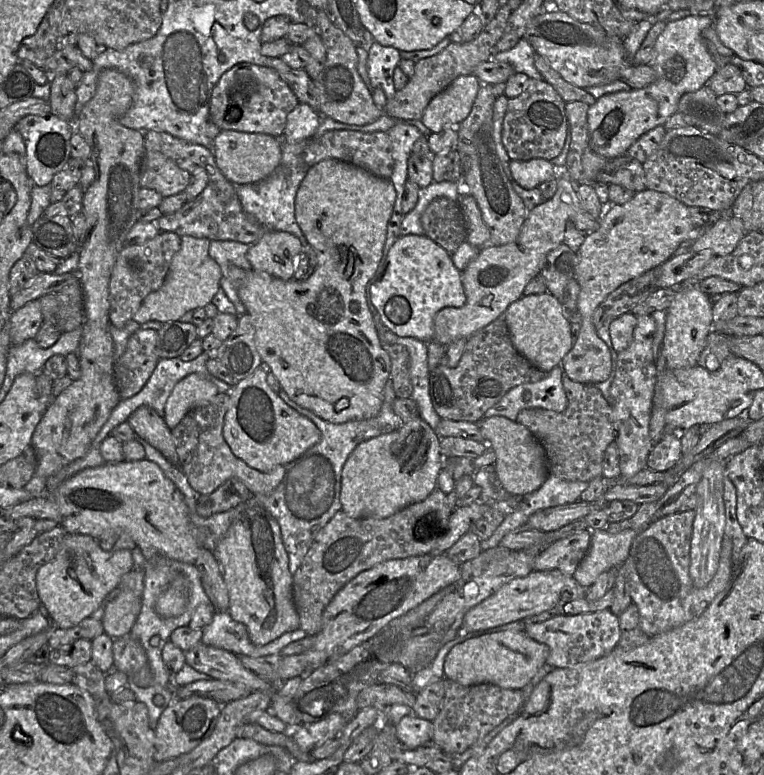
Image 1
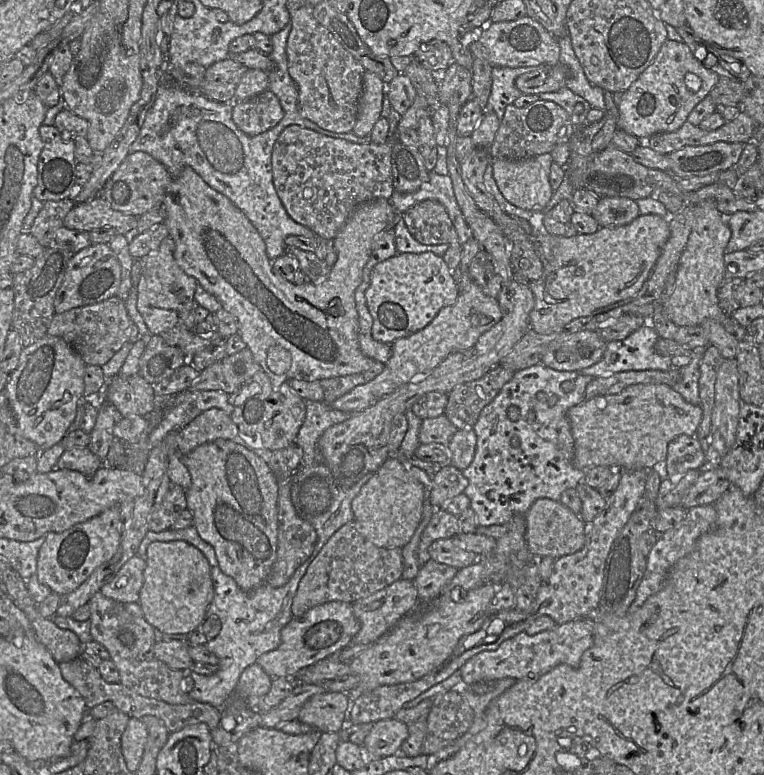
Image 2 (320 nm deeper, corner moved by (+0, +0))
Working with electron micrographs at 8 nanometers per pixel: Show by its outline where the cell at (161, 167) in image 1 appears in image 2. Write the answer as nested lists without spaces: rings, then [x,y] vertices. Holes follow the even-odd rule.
[[[137,151],[127,155],[98,196],[106,200],[112,209],[139,217],[162,205],[172,180],[173,177],[159,161],[145,152]]]

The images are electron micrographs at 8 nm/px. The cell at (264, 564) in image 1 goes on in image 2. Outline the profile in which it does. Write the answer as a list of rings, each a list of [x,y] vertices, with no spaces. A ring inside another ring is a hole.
[[[218,439],[216,441],[200,445],[187,455],[183,455],[182,461],[187,467],[192,480],[190,488],[186,491],[186,500],[187,509],[193,515],[193,526],[196,528],[200,538],[213,547],[222,572],[234,579],[237,585],[244,591],[251,591],[266,583],[266,580],[276,561],[278,543],[278,496],[280,488],[280,483],[270,467],[249,448],[224,439]]]

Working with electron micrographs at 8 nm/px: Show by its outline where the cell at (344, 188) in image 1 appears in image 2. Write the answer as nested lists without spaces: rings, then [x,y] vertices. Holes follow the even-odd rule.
[[[184,167],[180,175],[173,178],[162,206],[166,212],[163,223],[175,244],[176,263],[236,319],[238,334],[245,348],[251,351],[273,388],[280,388],[283,383],[294,379],[310,382],[362,374],[375,362],[360,349],[355,290],[362,282],[363,269],[371,255],[375,235],[386,230],[390,223],[390,213],[394,210],[390,200],[380,198],[358,205],[333,239],[337,261],[328,277],[321,283],[301,285],[290,283],[272,271],[265,243],[251,222],[226,196],[207,185],[191,167]]]

